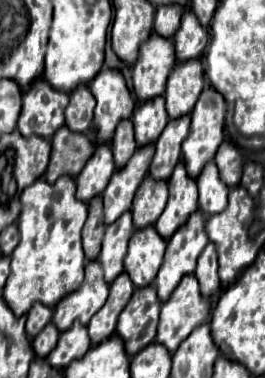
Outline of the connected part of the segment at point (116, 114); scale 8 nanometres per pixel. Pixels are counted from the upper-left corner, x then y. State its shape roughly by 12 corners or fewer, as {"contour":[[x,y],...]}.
{"contour":[[102,68],[88,84],[96,98],[96,142],[110,142],[134,100],[120,70]]}

